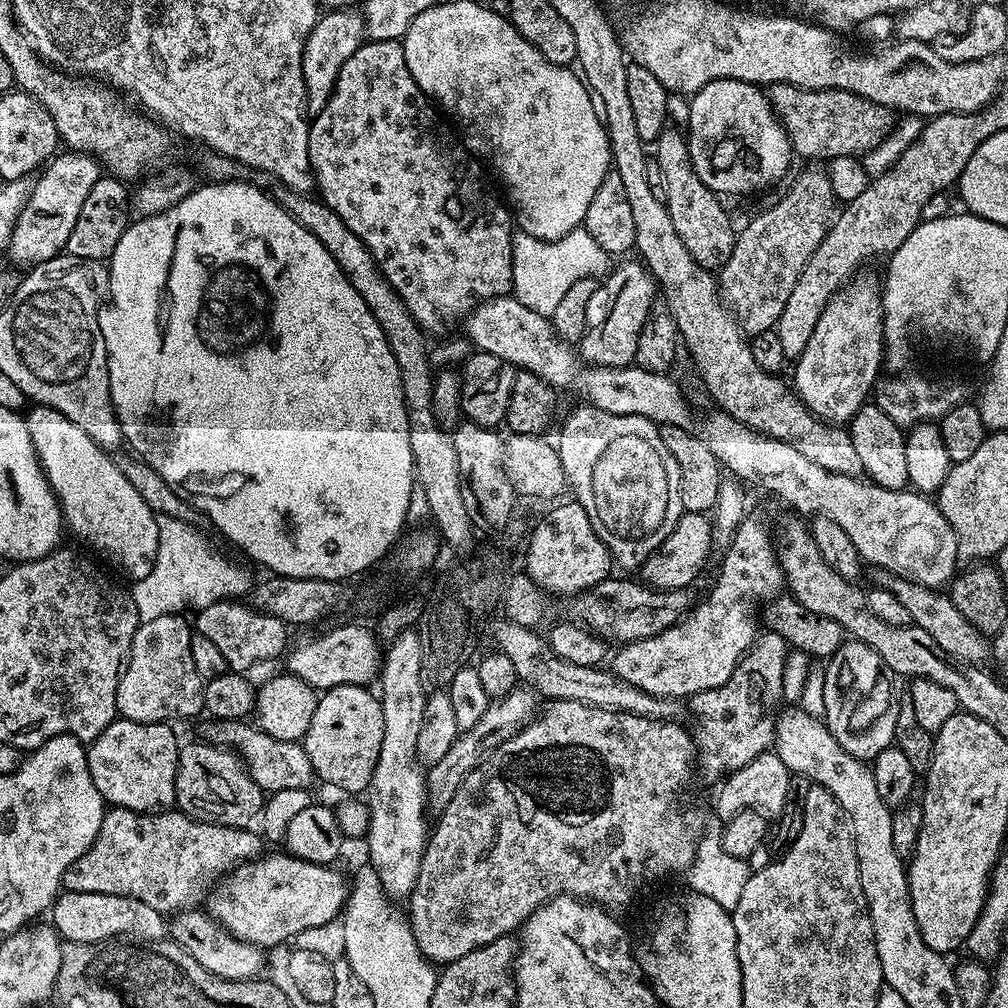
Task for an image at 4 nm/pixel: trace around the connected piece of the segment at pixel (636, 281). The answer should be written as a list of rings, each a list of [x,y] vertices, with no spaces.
[[[635,263],[622,265],[616,273],[613,271],[607,277],[609,286],[620,288],[620,293],[613,298],[608,313],[597,324],[595,321],[578,341],[579,359],[589,365],[627,368],[635,361],[638,334],[642,334],[642,326],[646,326],[648,317],[654,311],[654,305],[657,303],[655,302],[656,296],[658,300],[658,285],[655,276],[643,263]]]

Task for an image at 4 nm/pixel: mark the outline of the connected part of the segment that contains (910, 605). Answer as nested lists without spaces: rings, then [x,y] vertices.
[[[881,571],[879,575],[879,587],[889,588],[898,598],[898,602],[902,602],[902,606],[906,606],[906,610],[910,610],[912,624],[926,630],[926,634],[930,634],[930,638],[934,638],[934,642],[938,642],[938,646],[942,646],[942,650],[946,650],[948,654],[954,654],[956,658],[967,664],[984,666],[991,661],[991,639],[974,626],[970,626],[970,622],[966,622],[966,618],[962,618],[962,610],[958,610],[958,606],[954,606],[951,595],[935,588],[914,584],[911,580],[903,580],[901,576],[893,576],[891,572]]]

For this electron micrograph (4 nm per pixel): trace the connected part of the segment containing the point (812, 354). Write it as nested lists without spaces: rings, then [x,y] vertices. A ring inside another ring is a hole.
[[[853,278],[824,307],[810,342],[795,361],[794,391],[801,404],[829,426],[844,426],[869,399],[885,363],[884,298],[879,279]]]

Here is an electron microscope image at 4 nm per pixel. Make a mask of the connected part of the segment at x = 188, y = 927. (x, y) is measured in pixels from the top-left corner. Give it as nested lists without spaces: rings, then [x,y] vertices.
[[[199,907],[187,908],[171,913],[168,920],[168,936],[171,943],[177,944],[198,966],[218,974],[218,978],[227,980],[254,980],[261,975],[264,968],[265,953],[250,942],[234,938],[215,918]]]

